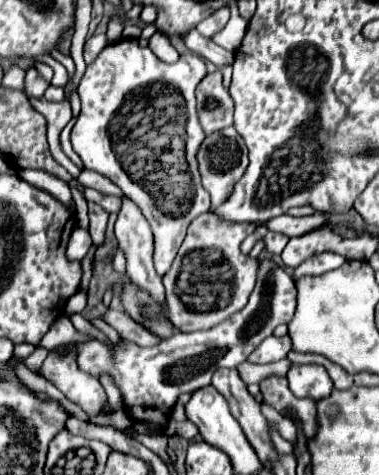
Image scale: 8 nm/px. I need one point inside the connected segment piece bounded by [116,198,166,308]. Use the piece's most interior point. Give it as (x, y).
(134, 237)

